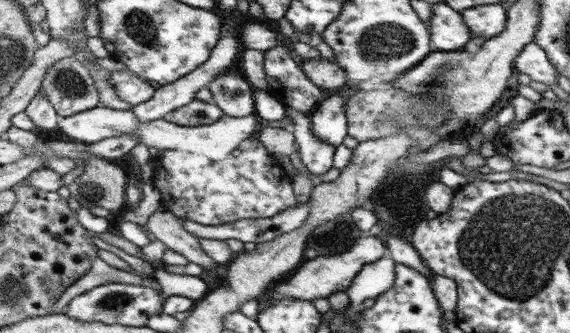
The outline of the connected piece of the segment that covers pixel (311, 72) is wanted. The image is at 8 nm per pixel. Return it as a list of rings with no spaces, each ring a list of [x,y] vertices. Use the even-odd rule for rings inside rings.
[[[318,58],[316,60],[299,60],[299,68],[312,85],[327,92],[339,90],[346,83],[344,70],[334,61]]]

